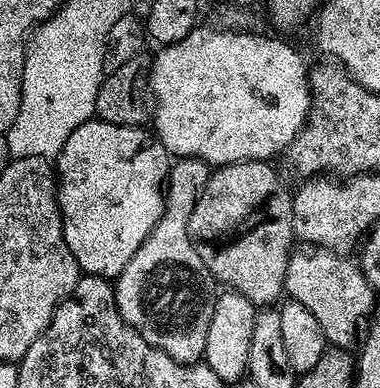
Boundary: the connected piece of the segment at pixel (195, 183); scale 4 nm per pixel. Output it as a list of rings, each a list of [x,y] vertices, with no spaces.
[[[183,158],[170,165],[164,187],[165,211],[139,252],[131,256],[127,268],[117,275],[113,292],[117,311],[126,326],[147,340],[147,344],[162,350],[176,362],[186,364],[202,361],[207,328],[211,326],[211,316],[217,307],[218,295],[212,294],[214,279],[207,264],[203,264],[189,229],[197,197],[210,173],[209,163],[197,158]]]

